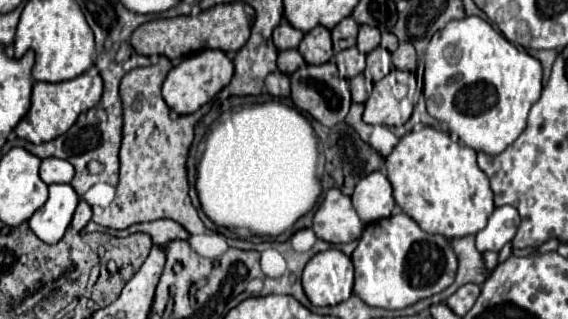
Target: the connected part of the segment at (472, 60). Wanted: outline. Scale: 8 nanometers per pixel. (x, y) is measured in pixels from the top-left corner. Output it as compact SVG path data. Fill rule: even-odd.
M463 17L449 21L447 27L441 29L427 45L423 95L427 101L429 115L445 123L449 131L463 145L475 151L485 151L489 155L499 155L525 129L527 113L533 107L533 103L537 103L541 97L541 87L543 87L541 79L543 79L543 69L535 57L509 43L503 37L503 33L499 33L499 29L487 23L485 19Z

